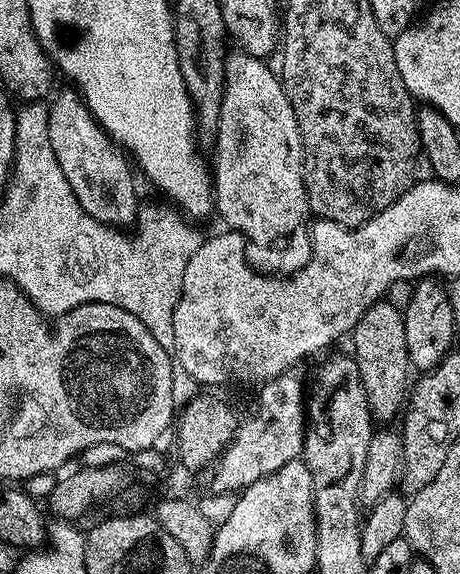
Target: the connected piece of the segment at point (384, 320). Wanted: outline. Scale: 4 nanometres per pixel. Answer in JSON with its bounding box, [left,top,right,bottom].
[351,298,411,421]

